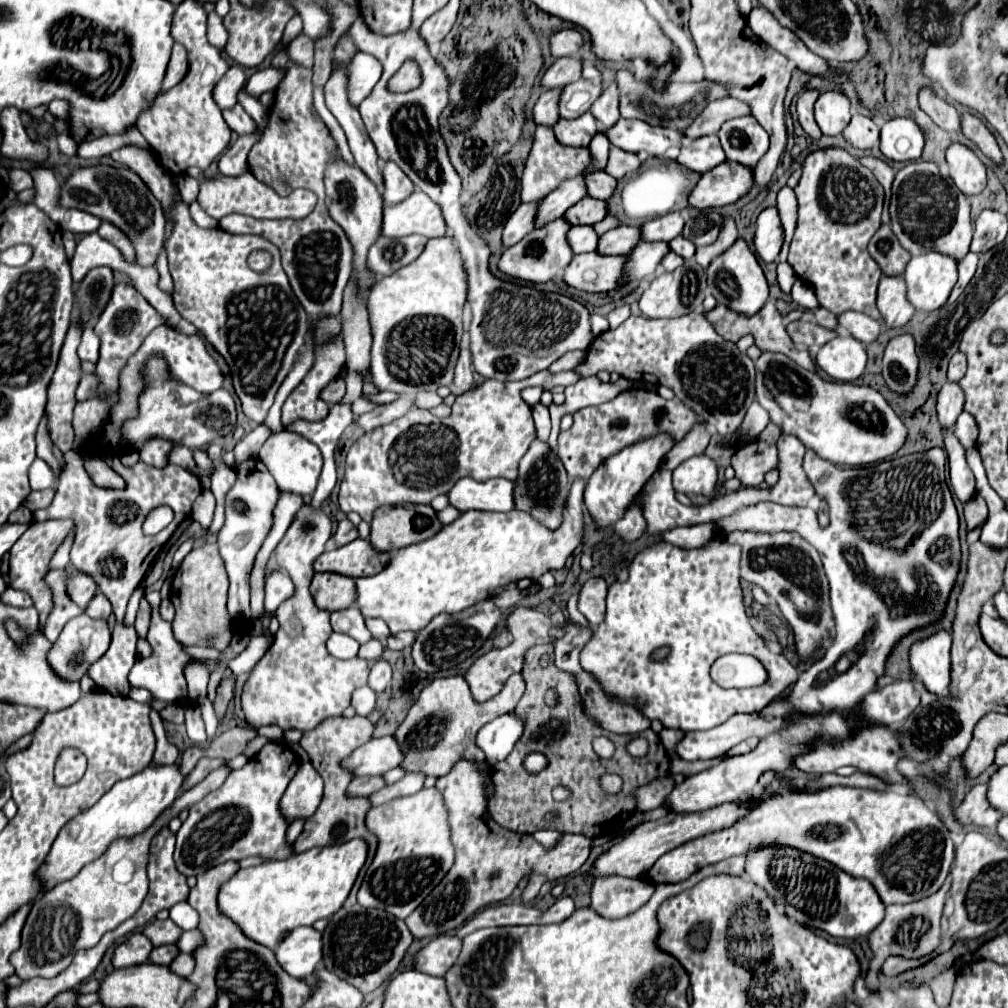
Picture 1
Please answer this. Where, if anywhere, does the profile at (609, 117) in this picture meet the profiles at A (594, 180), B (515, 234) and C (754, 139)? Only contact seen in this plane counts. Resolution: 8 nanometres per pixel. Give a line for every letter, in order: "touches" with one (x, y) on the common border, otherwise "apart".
A: apart
B: apart
C: apart

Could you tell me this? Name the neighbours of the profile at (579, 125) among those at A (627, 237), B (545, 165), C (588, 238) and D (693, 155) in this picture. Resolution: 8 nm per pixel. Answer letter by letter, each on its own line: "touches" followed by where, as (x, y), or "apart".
A: apart
B: touches (565, 144)
C: apart
D: apart

